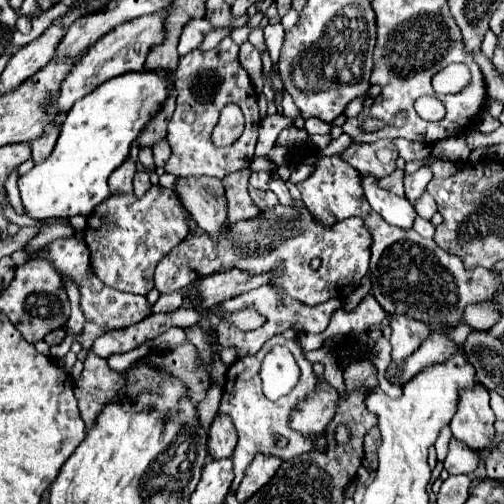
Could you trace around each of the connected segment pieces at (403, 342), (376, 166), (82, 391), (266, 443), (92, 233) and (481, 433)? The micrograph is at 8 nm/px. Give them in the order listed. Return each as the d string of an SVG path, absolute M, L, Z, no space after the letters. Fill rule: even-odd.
M389 314L389 320L393 346L393 364L389 366L389 374L395 376L395 364L401 364L409 354L413 354L421 346L421 342L429 336L429 328L415 318L407 318L407 314Z
M377 140L371 144L351 144L339 154L361 174L385 178L395 170L395 144L391 140Z
M89 352L85 360L85 368L75 386L75 396L79 402L81 418L85 420L87 428L93 426L101 408L107 402L111 402L111 398L119 396L119 392L125 386L123 382L125 382L123 372L109 368L107 360Z
M281 334L269 338L269 340L263 344L263 348L259 350L259 354L239 358L237 362L233 362L233 364L229 366L229 370L227 370L227 374L225 374L225 386L223 386L223 398L221 398L221 408L219 408L219 412L221 412L221 414L227 414L227 416L231 418L231 422L233 422L235 428L237 428L237 436L239 436L239 442L237 442L235 452L233 452L233 456L231 456L233 468L235 468L235 480L232 482L230 491L237 491L237 486L239 486L243 474L245 474L245 468L251 464L251 460L255 458L257 452L273 454L273 456L277 456L277 458L281 458L281 460L291 460L291 458L297 456L297 454L311 452L311 444L313 444L313 442L311 442L309 438L301 436L299 432L293 432L293 430L287 426L287 418L289 418L291 410L293 410L309 392L315 390L317 382L321 382L321 378L313 374L311 362L305 358L303 348L299 346L299 342L297 342L297 340L287 340L287 338L283 338ZM275 344L283 344L283 346L287 346L287 348L291 350L291 354L295 356L295 362L297 362L297 366L299 366L299 370L301 370L301 376L299 376L297 386L295 386L287 396L283 396L283 398L271 402L271 400L267 400L267 398L263 396L263 392L261 392L259 366L261 366L263 356L265 356ZM277 436L287 438L289 444L287 444L285 448L279 448L279 446L277 446Z
M157 184L141 198L135 194L109 196L87 216L83 234L95 276L115 290L145 296L153 288L153 272L159 260L187 238L189 218L191 216L181 206L175 190Z
M479 382L473 388L467 388L467 390L459 392L457 412L451 420L451 430L453 430L455 438L463 440L473 450L485 450L491 444L491 440L495 438L494 422L495 414L489 406L489 392Z

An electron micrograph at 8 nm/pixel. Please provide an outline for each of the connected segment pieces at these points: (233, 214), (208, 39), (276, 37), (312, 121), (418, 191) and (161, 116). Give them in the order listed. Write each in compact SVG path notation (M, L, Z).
M251 168L237 170L235 174L229 174L223 178L225 198L227 198L227 220L243 220L243 218L255 218L259 214L259 208L251 202L247 194L247 180L251 176Z
M209 30L203 38L203 42L199 44L199 50L213 50L225 36L229 36L231 30Z
M282 23L268 24L264 29L264 39L273 63L278 63L285 31Z
M309 118L305 120L305 130L309 134L331 134L331 126L319 118Z
M419 168L413 174L405 174L405 194L407 194L407 198L411 202L415 202L425 192L425 186L429 184L431 178L433 178L433 174L431 174L429 168Z
M171 94L171 98L167 98L167 102L163 104L163 110L159 110L159 114L155 114L151 122L147 122L147 130L143 130L143 134L139 136L139 146L153 146L157 140L163 140L167 136L167 124L171 120L173 110L175 94Z

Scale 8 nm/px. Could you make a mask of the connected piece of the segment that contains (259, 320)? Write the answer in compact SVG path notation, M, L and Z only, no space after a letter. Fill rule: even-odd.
M241 310L241 312L229 312L229 314L225 312L225 322L247 332L247 330L255 330L257 326L263 326L263 314L259 316L255 310Z

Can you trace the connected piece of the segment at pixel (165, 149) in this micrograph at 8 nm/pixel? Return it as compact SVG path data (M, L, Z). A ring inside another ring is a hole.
M165 140L165 142L157 142L157 144L153 146L153 158L155 158L155 166L163 168L163 166L167 164L169 156L171 156L171 148L169 148L169 142L167 142L167 140Z

